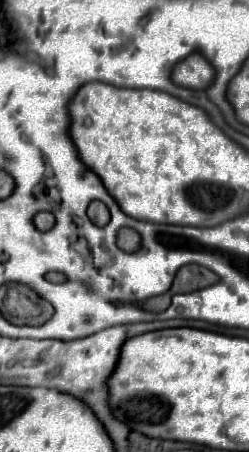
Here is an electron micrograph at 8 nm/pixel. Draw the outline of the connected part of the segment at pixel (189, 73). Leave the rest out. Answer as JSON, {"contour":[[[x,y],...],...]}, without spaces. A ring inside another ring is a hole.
{"contour":[[[190,54],[172,70],[172,82],[192,90],[206,90],[214,82],[214,68],[200,54]]]}

